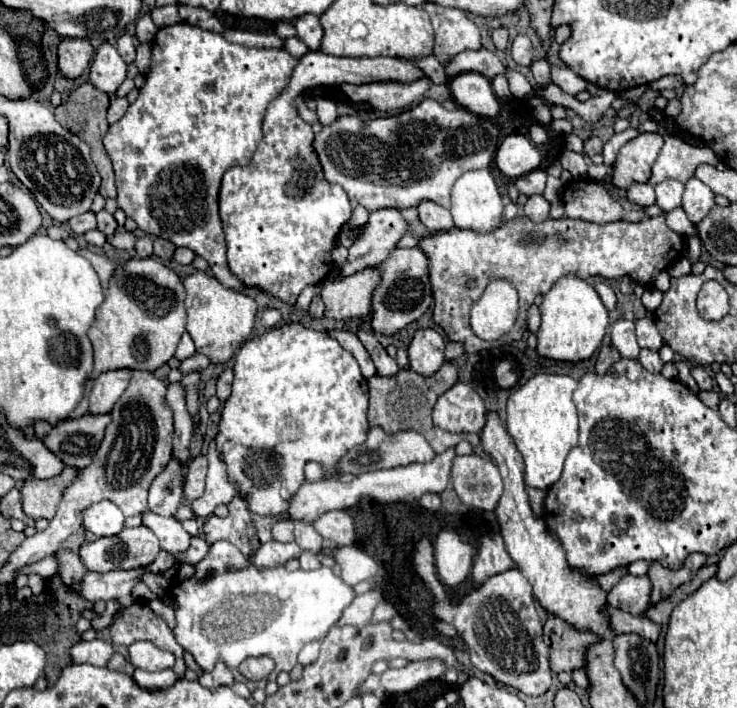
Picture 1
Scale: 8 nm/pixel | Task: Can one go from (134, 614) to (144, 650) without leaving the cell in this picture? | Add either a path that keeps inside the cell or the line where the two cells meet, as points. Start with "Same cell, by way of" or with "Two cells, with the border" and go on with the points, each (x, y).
Two cells, with the border (126, 648), (135, 641), (149, 640), (157, 644), (157, 647), (171, 651), (176, 658)

